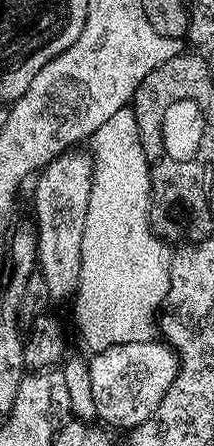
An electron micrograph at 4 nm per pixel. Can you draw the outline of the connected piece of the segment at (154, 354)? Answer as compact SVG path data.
M162 340L130 342L92 353L88 370L89 385L93 388L93 404L97 404L99 418L108 427L134 428L149 420L149 416L157 412L157 404L165 400L165 392L169 392L179 371L179 358Z

